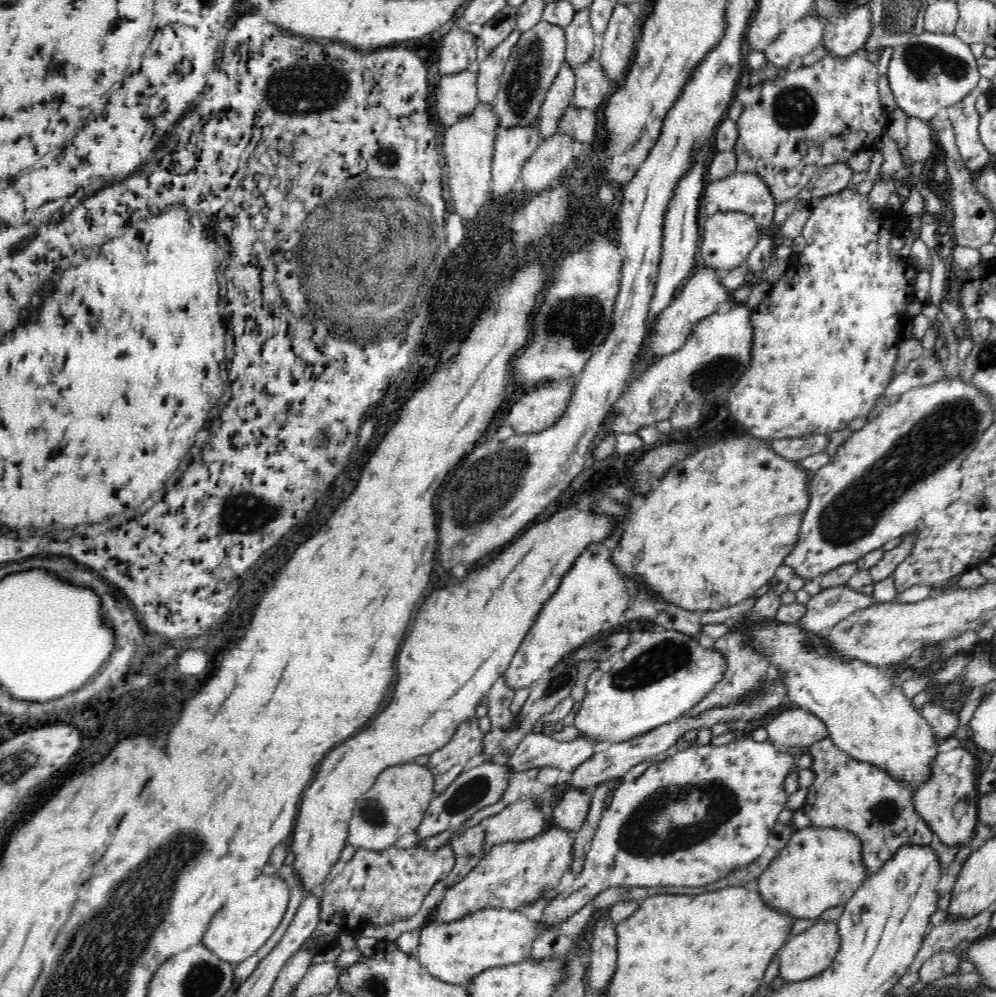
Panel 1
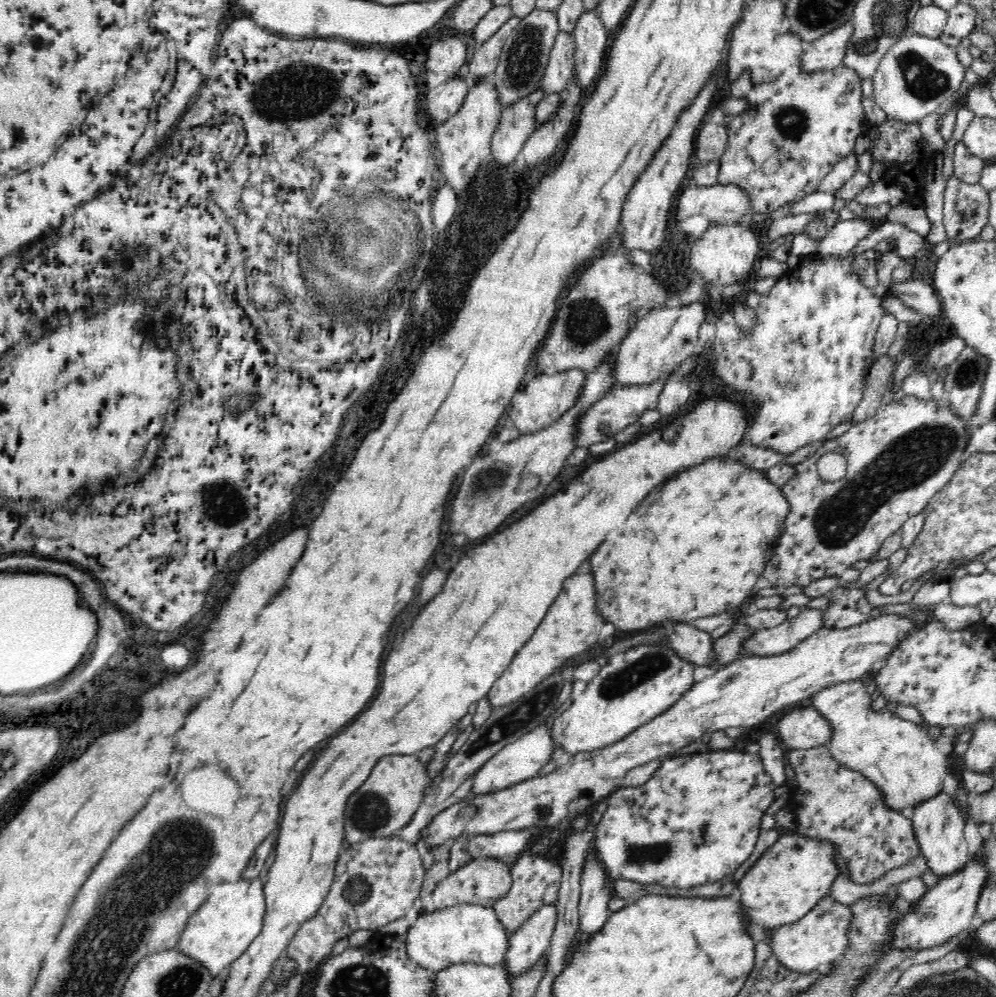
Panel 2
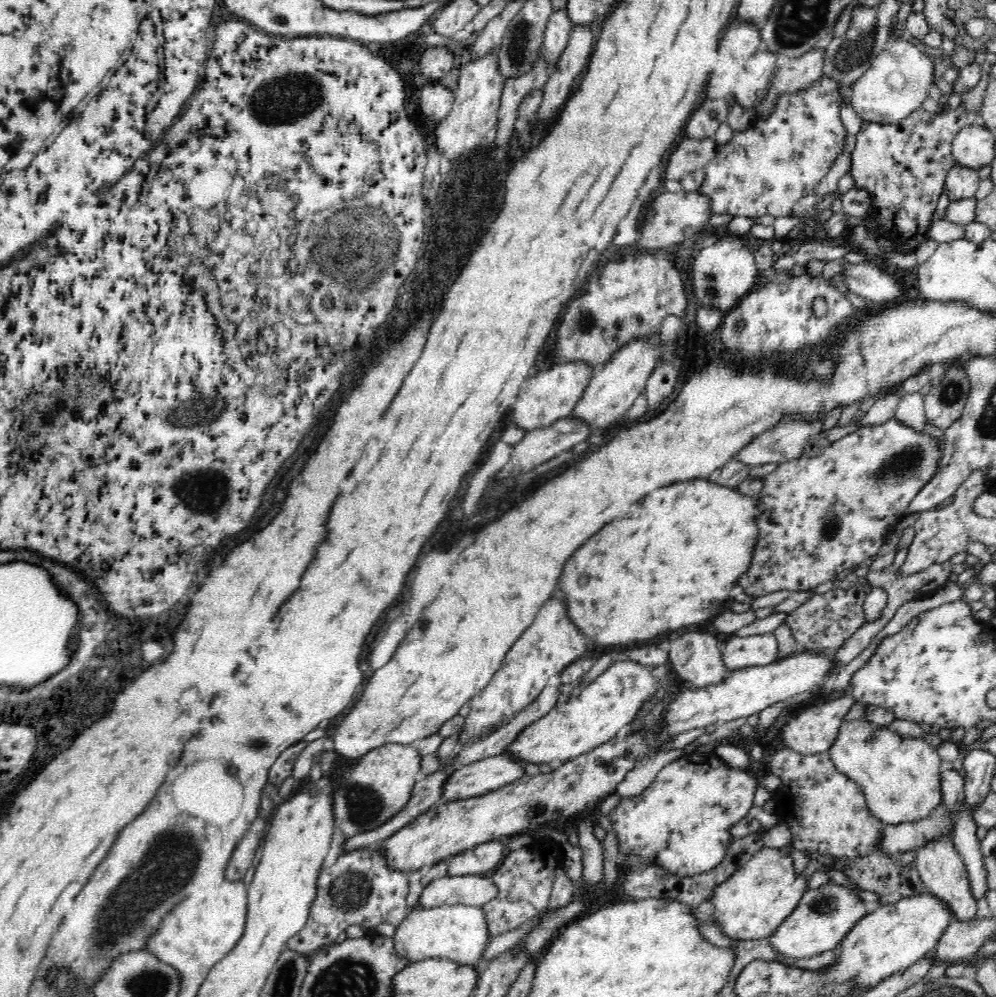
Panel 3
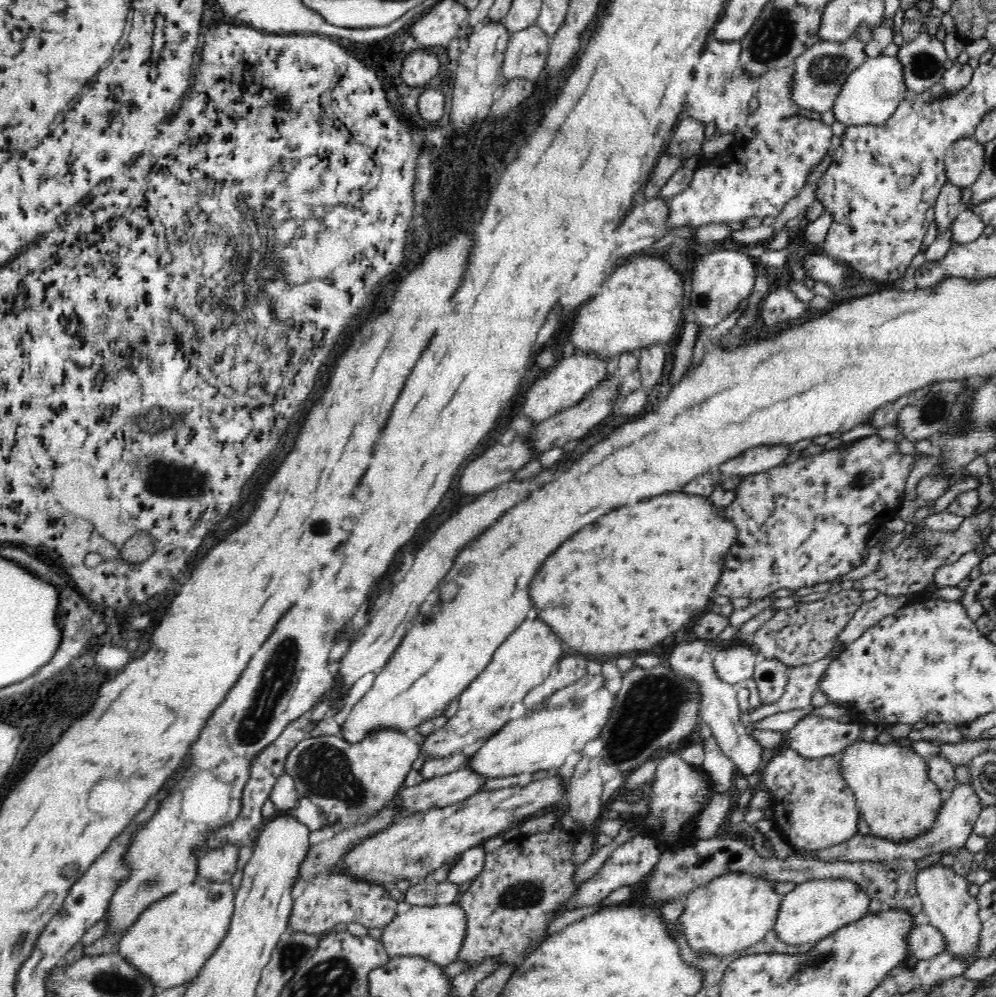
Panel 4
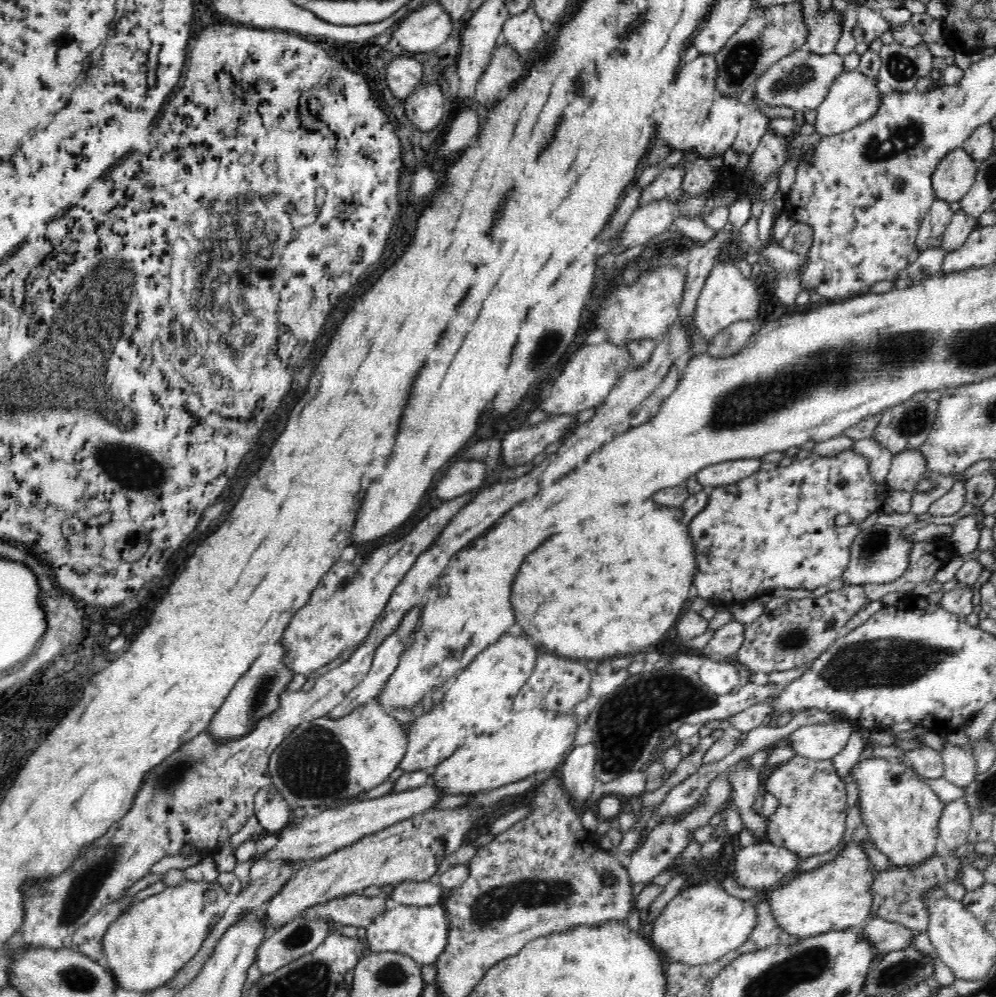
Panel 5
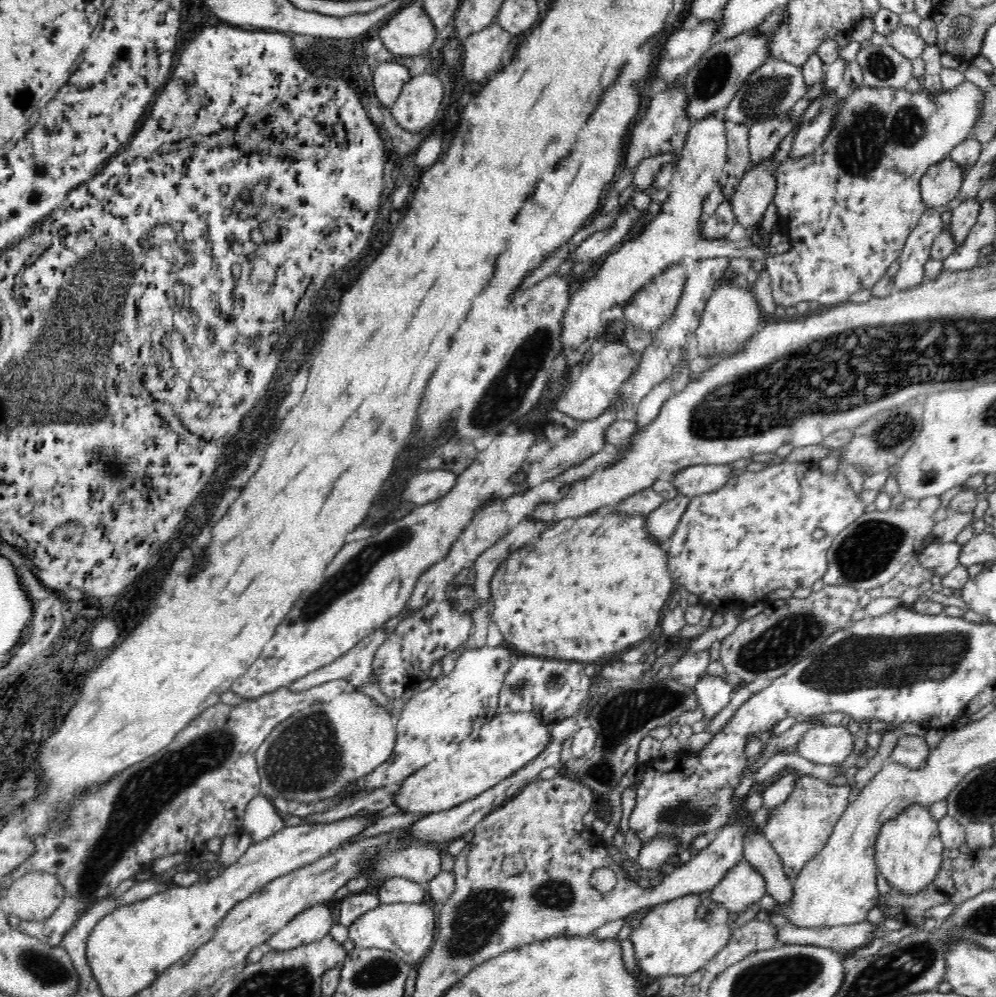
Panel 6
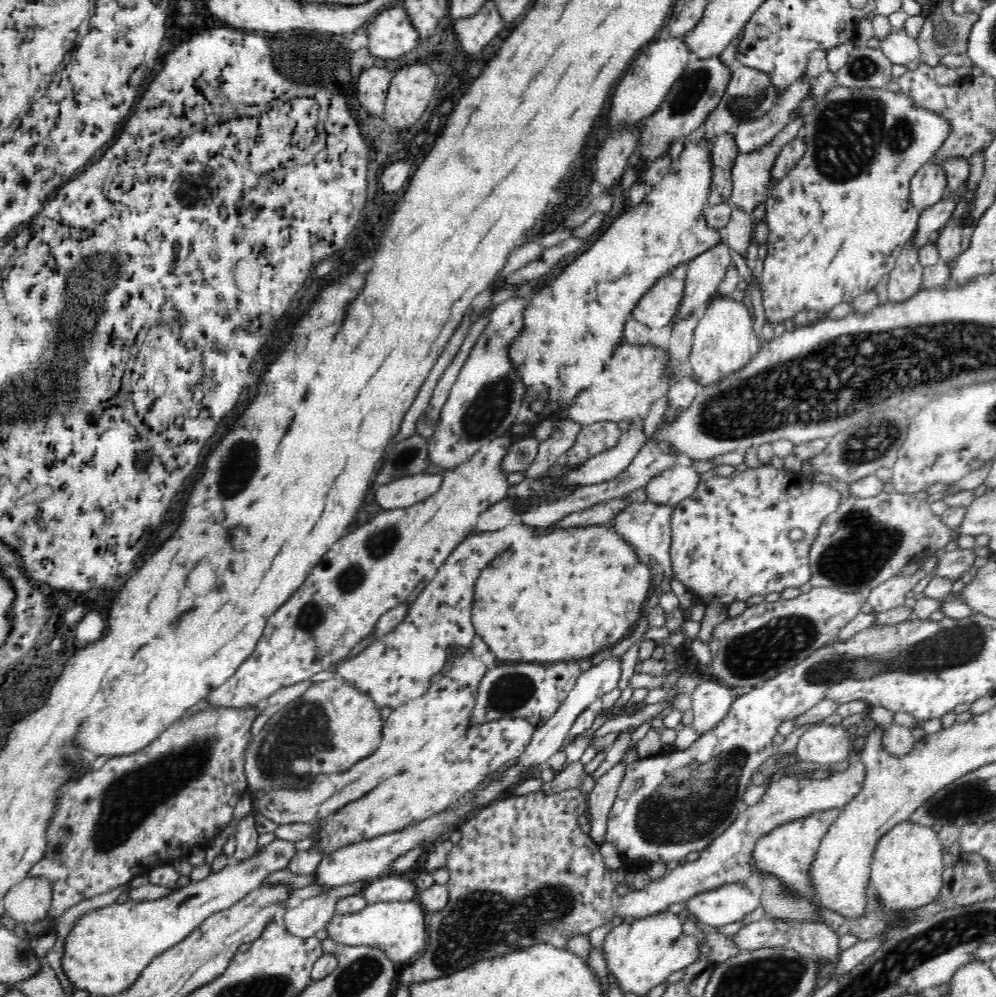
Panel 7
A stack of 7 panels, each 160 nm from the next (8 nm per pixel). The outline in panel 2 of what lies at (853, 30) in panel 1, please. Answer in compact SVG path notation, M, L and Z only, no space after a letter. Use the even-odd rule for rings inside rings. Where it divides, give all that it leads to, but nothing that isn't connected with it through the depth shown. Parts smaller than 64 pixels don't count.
M845 22L812 42L802 44L801 67L805 72L818 72L842 65L846 44L853 32L851 22Z

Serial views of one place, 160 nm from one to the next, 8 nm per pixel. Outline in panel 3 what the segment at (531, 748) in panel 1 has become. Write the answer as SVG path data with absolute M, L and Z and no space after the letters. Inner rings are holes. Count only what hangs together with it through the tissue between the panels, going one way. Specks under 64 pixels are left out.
M502 752L453 769L442 786L440 798L448 802L479 797L522 778L522 774L522 761Z

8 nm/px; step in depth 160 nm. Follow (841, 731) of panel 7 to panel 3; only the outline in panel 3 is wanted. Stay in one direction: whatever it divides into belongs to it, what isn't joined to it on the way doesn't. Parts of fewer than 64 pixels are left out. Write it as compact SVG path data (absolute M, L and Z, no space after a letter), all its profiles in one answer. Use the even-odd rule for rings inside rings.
M844 696L823 706L795 711L782 727L785 746L803 755L828 751L836 740L844 716L856 702L852 696Z

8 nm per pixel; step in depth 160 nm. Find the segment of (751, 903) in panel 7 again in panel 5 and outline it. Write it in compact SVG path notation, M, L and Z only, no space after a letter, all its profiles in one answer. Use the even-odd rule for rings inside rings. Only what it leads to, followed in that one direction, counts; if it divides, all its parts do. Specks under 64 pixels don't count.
M769 841L740 847L735 852L734 869L731 873L741 886L766 889L776 885L788 872L792 872L802 857Z

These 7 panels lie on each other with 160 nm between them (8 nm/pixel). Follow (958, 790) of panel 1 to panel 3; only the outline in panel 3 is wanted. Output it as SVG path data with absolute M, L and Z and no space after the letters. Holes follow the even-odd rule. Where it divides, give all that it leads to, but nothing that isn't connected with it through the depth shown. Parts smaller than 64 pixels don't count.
M940 836L939 840L934 840L928 846L918 848L915 852L914 867L918 871L921 889L924 892L932 893L938 899L942 899L950 907L954 921L969 921L977 916L977 899L972 894L962 857L958 854L953 841L950 839L951 836L948 836L948 838Z

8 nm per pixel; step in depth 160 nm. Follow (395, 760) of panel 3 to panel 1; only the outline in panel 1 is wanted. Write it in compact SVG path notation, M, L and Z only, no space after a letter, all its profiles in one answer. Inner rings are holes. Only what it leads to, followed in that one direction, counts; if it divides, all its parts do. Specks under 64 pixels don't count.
M413 761L384 769L376 778L374 786L356 800L347 843L371 851L392 847L404 834L414 832L420 826L435 792L433 786L432 772L427 766Z

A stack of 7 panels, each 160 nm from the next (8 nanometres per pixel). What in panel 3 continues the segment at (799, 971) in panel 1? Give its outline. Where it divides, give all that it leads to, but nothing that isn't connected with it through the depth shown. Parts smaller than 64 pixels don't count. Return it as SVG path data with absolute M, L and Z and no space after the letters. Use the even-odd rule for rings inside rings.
M828 883L808 889L796 910L767 938L774 950L792 958L810 958L816 954L836 949L854 924L867 915L866 904L858 896L858 889Z

